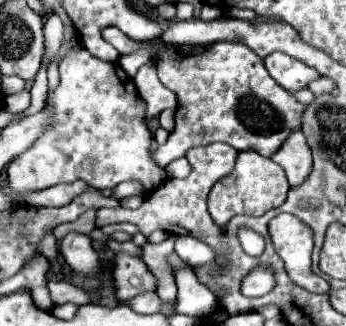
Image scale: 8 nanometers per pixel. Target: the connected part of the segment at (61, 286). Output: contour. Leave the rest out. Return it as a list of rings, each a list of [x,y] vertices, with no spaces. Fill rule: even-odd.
[[[50,282],[50,296],[54,306],[60,306],[64,302],[74,302],[74,304],[90,304],[90,296],[82,292],[80,288],[74,288],[68,282]]]

